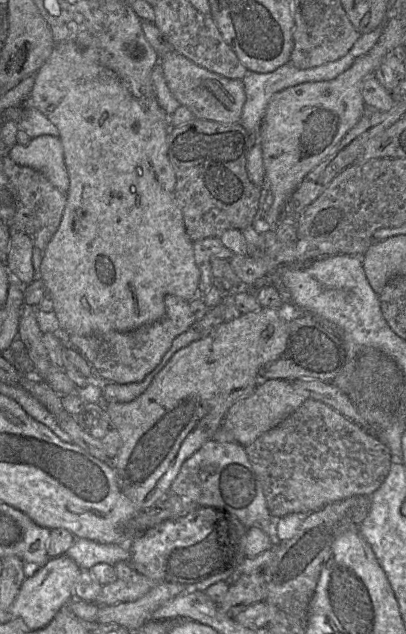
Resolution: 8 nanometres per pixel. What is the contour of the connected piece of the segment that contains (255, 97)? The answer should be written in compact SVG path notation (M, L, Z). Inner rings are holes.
M385 24L377 27L369 33L362 34L346 55L335 61L328 62L320 66L307 69L299 69L292 64L287 63L270 73L247 71L246 75L242 79L246 94L246 101L243 106L242 115L240 118L240 123L242 126L245 128L248 134L252 133L259 126L262 126L267 106L273 95L277 92L298 84L302 84L304 82L332 80L346 71L356 61L356 59L366 54L372 48L377 39L380 37L384 26Z

